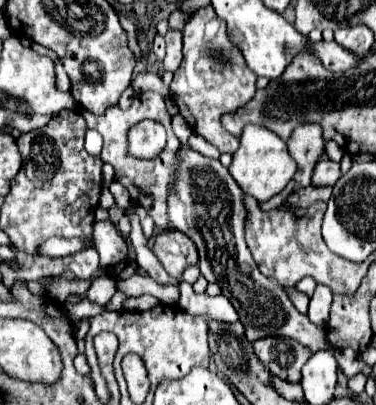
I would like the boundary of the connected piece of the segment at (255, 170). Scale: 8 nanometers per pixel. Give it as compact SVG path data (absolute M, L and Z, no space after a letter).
M248 124L242 130L240 148L234 152L234 158L228 170L244 194L254 196L258 202L266 202L274 194L280 194L286 188L286 184L292 180L296 172L296 162L290 158L286 150L286 142L282 138L278 138L274 132L270 132L264 126Z

